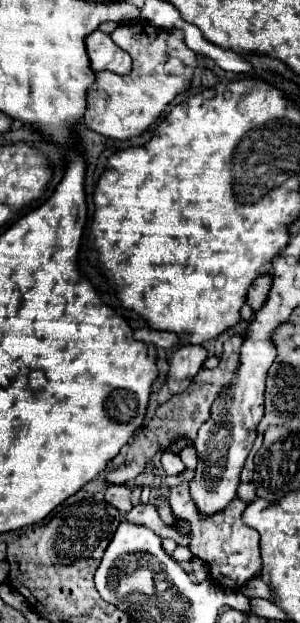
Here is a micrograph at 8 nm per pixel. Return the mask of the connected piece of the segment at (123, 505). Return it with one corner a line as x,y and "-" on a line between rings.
109,485
107,493
105,493
105,501
115,505
121,511
121,515
133,507
131,505
131,489
127,485

